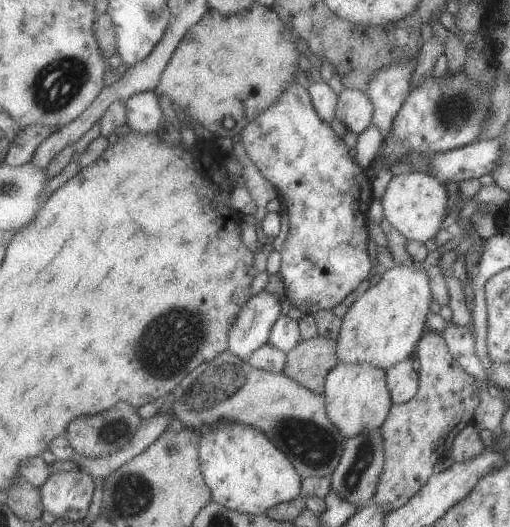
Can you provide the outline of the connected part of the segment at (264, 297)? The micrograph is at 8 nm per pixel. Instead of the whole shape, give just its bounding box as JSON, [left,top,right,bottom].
[229,290,281,361]

